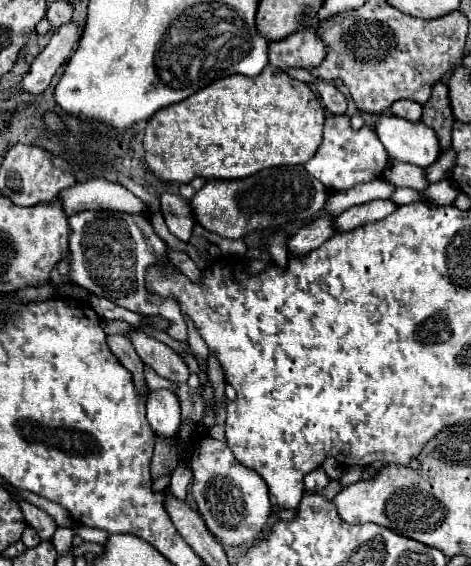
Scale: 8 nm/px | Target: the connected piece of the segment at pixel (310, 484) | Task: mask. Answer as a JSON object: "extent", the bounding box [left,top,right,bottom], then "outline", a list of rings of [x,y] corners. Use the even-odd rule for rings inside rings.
{"extent":[304,468,328,494],"outline":[[[318,468],[318,470],[310,472],[308,476],[304,476],[304,486],[306,486],[306,492],[316,494],[316,492],[320,492],[326,484],[328,484],[328,476],[324,474],[324,470],[322,470],[322,468]]]}

